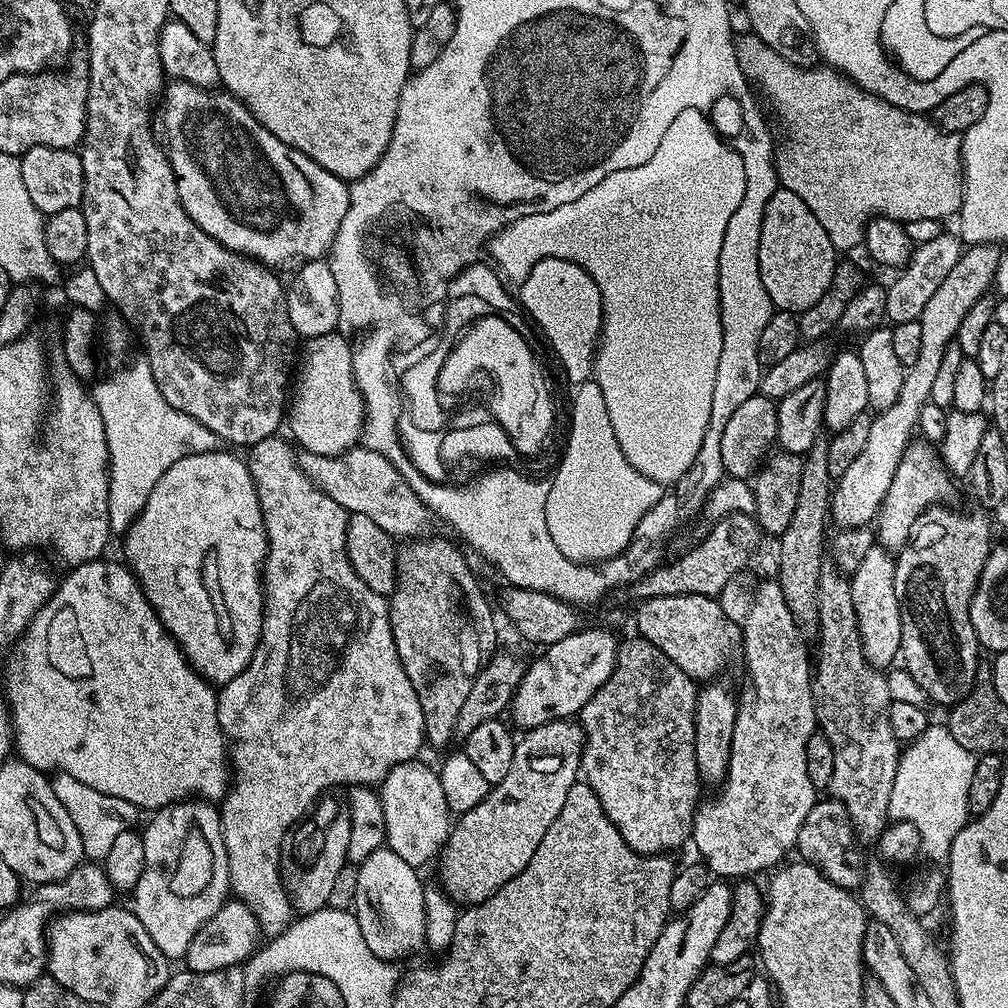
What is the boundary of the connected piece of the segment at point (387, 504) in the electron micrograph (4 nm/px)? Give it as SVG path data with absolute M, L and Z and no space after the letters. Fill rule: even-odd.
M357 446L340 456L319 456L301 451L298 459L300 469L316 483L338 506L348 513L366 514L366 518L374 518L377 526L382 526L386 534L393 538L424 538L429 535L428 527L434 524L431 510L418 498L418 494L402 478L398 469L382 454L374 450Z

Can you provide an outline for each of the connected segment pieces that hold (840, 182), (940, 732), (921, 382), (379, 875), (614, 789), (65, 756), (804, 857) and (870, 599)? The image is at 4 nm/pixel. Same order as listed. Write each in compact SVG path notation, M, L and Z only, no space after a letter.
M747 34L735 41L736 45L736 57L740 63L740 68L743 70L744 75L748 77L749 81L757 89L758 87L764 91L766 99L772 103L772 108L776 111L776 116L780 119L780 124L784 127L784 132L788 137L784 141L779 141L778 147L774 152L774 163L776 166L776 179L779 187L789 188L794 193L798 194L798 197L802 198L803 202L806 202L810 210L814 212L814 216L818 218L818 221L822 224L823 229L826 230L830 236L831 242L833 242L837 253L844 254L851 248L860 248L863 238L864 230L868 226L868 221L873 216L889 216L892 220L899 220L901 222L907 222L914 218L934 218L935 220L944 222L947 221L947 216L955 217L960 211L962 206L962 198L964 197L964 178L962 175L962 165L960 162L960 145L962 143L961 137L954 132L944 132L940 127L936 125L936 121L929 118L927 115L919 112L907 112L902 110L898 106L894 106L890 102L886 102L882 98L878 98L874 94L870 94L866 90L862 90L857 84L850 88L847 82L838 82L836 78L830 78L828 74L824 74L824 66L808 67L806 66L806 74L822 74L820 82L810 88L810 78L802 82L802 90L790 90L790 76L780 76L780 70L786 70L786 66L790 66L791 63L786 58L782 58L777 52L770 46L766 46L758 39L755 34Z
M936 722L901 751L888 816L891 821L914 825L918 830L921 851L932 859L929 861L947 861L954 838L970 818L969 788L977 759L975 753L955 741L947 725Z
M995 244L965 247L957 265L946 275L922 310L919 317L922 343L918 350L918 362L907 365L898 398L894 398L891 406L873 415L866 447L859 452L858 458L854 458L852 465L846 469L846 474L838 477L831 489L830 520L832 524L836 523L837 529L863 528L875 521L886 498L886 490L890 490L894 470L898 468L905 449L913 441L914 429L920 422L920 408L930 403L930 386L934 386L934 377L942 366L942 354L946 352L946 346L955 341L958 326L962 326L962 318L966 318L966 310L970 310L974 302L981 300L993 285L1000 254L1001 249Z
M387 846L380 848L357 867L356 921L366 946L378 957L400 962L403 956L425 947L426 910L422 906L425 881L415 867L407 864Z
M643 638L635 639L629 644L624 642L619 645L616 665L609 680L594 693L593 697L578 713L578 722L584 731L584 753L580 759L580 771L583 783L588 784L590 790L594 790L594 794L598 794L598 802L602 802L602 810L606 810L606 818L610 818L610 822L614 822L614 826L618 826L618 834L622 834L622 838L626 838L626 842L633 850L641 852L644 856L672 854L675 853L675 848L689 843L692 835L692 819L696 816L700 800L698 796L700 788L702 789L702 781L698 774L698 762L694 758L694 710L696 709L698 684L691 676L687 676L681 668L674 666L674 662L670 658L666 658L666 654L662 654L662 650L658 650L658 646L654 646Z
M109 558L91 560L85 564L75 565L65 580L59 581L58 587L38 610L38 614L28 623L22 639L15 645L16 657L12 660L12 669L8 672L8 697L6 703L12 718L14 748L19 759L41 770L56 768L57 773L65 772L78 782L110 794L114 798L128 800L138 810L152 808L159 810L169 808L199 794L209 802L223 801L230 791L230 748L224 739L224 731L218 722L216 709L217 689L209 684L184 656L176 640L166 630L158 614L150 606L146 594L136 581L136 576L127 563L115 564Z
M831 798L817 799L815 806L806 814L806 822L802 822L802 830L798 830L795 851L800 852L801 861L813 864L834 886L842 886L849 890L859 889L866 867L860 861L860 852L856 849L858 837L852 826L850 814L846 814L846 806Z
M874 546L866 558L862 558L858 570L850 574L854 614L858 618L858 630L866 658L875 668L884 670L897 659L902 642L902 618L898 594L894 590L896 562L887 548Z

